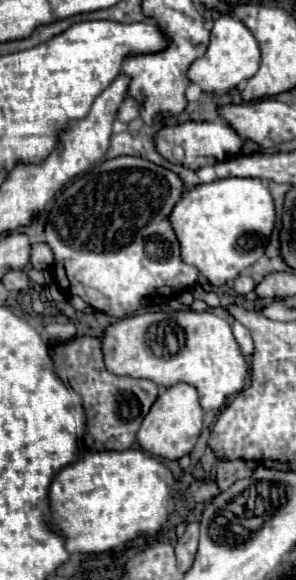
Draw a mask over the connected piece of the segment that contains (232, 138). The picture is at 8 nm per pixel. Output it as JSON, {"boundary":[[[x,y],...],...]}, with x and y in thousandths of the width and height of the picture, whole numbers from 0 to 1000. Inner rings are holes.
{"boundary":[[[618,210],[598,217],[551,217],[537,228],[517,231],[517,245],[530,262],[557,276],[571,276],[578,283],[611,283],[645,293],[666,293],[693,283],[720,283],[726,276],[760,276],[814,262],[834,266],[834,262],[875,259],[875,252],[861,252],[855,245],[814,241],[787,221],[753,217],[747,210]],[[591,259],[618,259],[618,279],[611,272],[591,272]]]}

